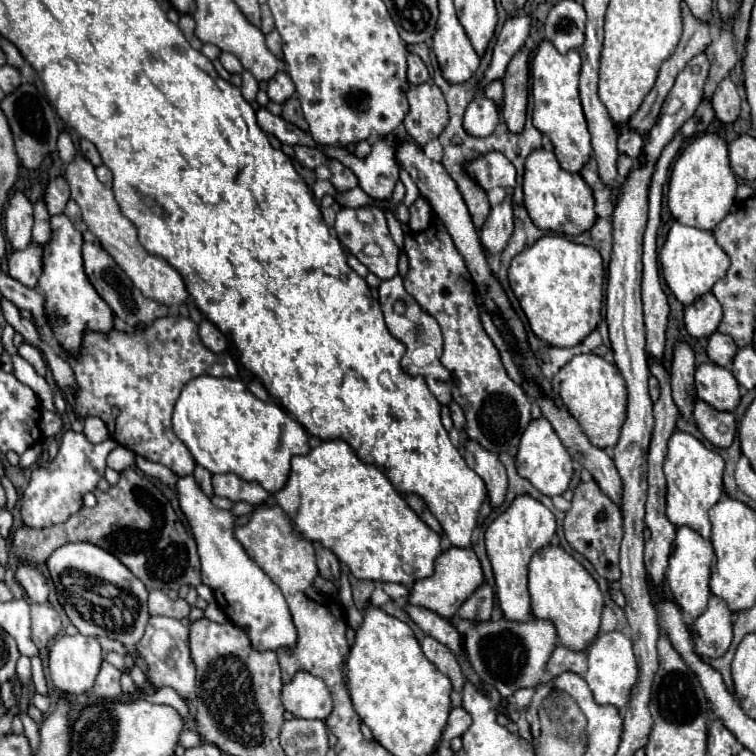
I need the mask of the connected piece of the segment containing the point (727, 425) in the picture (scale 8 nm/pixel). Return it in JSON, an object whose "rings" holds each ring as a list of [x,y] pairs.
{"rings":[[[697,401],[693,419],[703,433],[707,441],[711,441],[715,447],[727,449],[733,443],[735,437],[735,415],[733,413],[723,413],[707,405],[705,401]]]}

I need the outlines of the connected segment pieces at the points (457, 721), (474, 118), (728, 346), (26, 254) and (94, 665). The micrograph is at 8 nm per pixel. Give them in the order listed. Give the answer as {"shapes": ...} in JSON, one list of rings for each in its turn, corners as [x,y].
{"shapes":[[[[453,707],[449,713],[449,721],[447,727],[443,731],[443,739],[453,739],[453,737],[461,737],[471,725],[471,715],[463,709],[463,707]]],[[[477,95],[469,103],[469,107],[463,115],[463,129],[471,137],[487,137],[493,133],[497,121],[499,121],[499,111],[497,111],[495,103],[491,99],[487,99],[485,95]]],[[[713,333],[709,337],[709,345],[707,345],[707,355],[713,363],[721,365],[721,367],[731,367],[731,361],[737,353],[737,345],[729,335],[723,333]]],[[[33,241],[25,249],[13,251],[9,257],[9,275],[21,281],[25,287],[33,289],[41,273],[41,255],[43,255],[43,245]]],[[[81,633],[73,635],[73,637],[59,635],[49,649],[49,675],[51,675],[53,685],[59,691],[65,691],[69,695],[79,695],[93,687],[101,661],[103,661],[103,651],[95,637],[85,637]]]]}

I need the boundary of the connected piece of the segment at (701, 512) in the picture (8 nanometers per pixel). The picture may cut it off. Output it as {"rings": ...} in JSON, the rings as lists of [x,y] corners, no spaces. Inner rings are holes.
{"rings":[[[683,431],[673,433],[669,439],[669,451],[663,469],[667,477],[667,519],[675,527],[687,525],[701,537],[711,537],[711,523],[707,513],[723,495],[723,467],[723,457],[707,449],[699,439]]]}

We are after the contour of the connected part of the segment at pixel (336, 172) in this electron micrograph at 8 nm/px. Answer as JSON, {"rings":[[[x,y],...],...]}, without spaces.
{"rings":[[[331,159],[331,161],[329,161],[329,171],[331,171],[331,179],[329,179],[329,181],[331,181],[331,185],[333,185],[339,193],[357,187],[357,177],[355,177],[355,173],[349,171],[343,163]]]}

